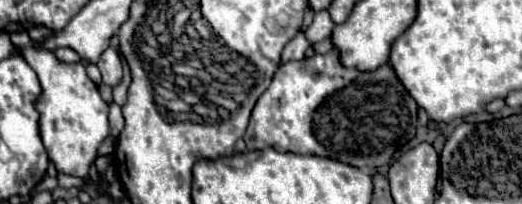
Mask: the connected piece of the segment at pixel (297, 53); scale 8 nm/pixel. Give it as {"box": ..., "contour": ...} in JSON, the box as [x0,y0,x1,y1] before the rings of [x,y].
{"box":[282,31,308,63],"contour":[[[300,31],[292,41],[288,41],[288,45],[284,47],[282,51],[282,63],[288,63],[288,61],[294,61],[294,59],[302,59],[306,49],[308,49],[308,41],[304,37],[304,33]]]}

